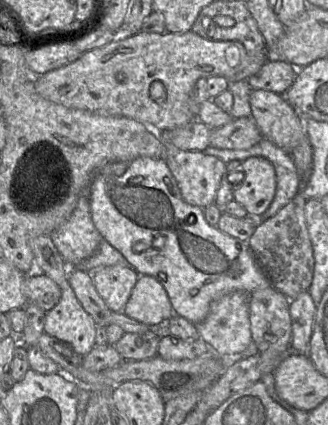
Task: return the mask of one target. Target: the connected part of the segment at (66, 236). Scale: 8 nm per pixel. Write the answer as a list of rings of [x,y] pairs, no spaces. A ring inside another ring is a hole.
[[[88,192],[81,195],[71,216],[50,237],[69,267],[79,266],[96,252],[103,237],[92,222]]]

